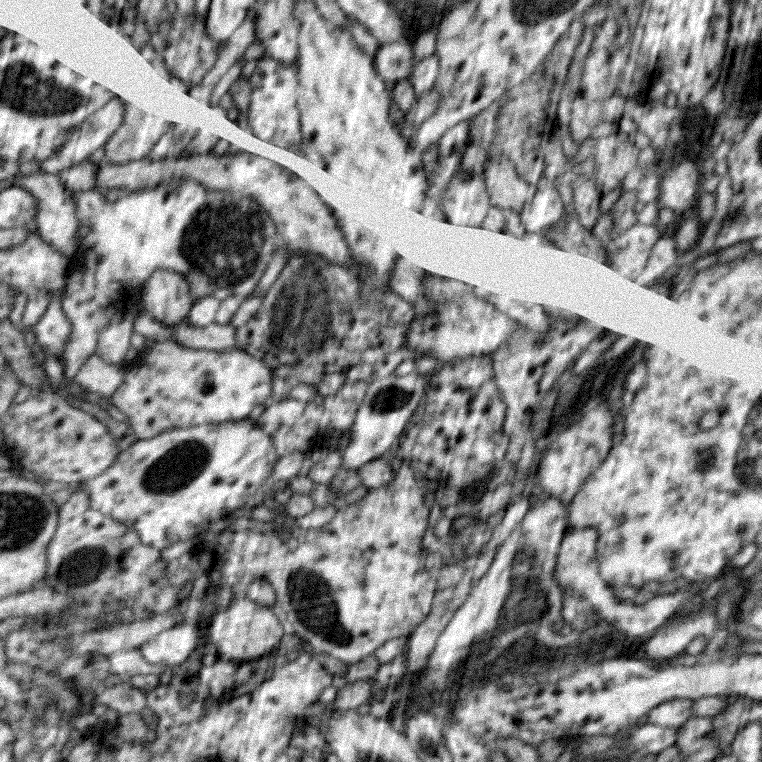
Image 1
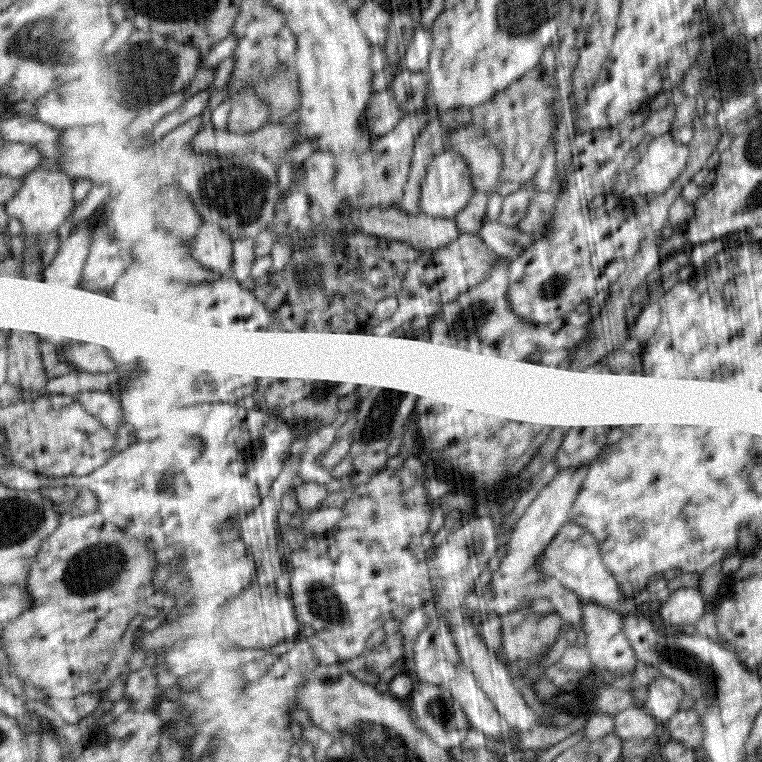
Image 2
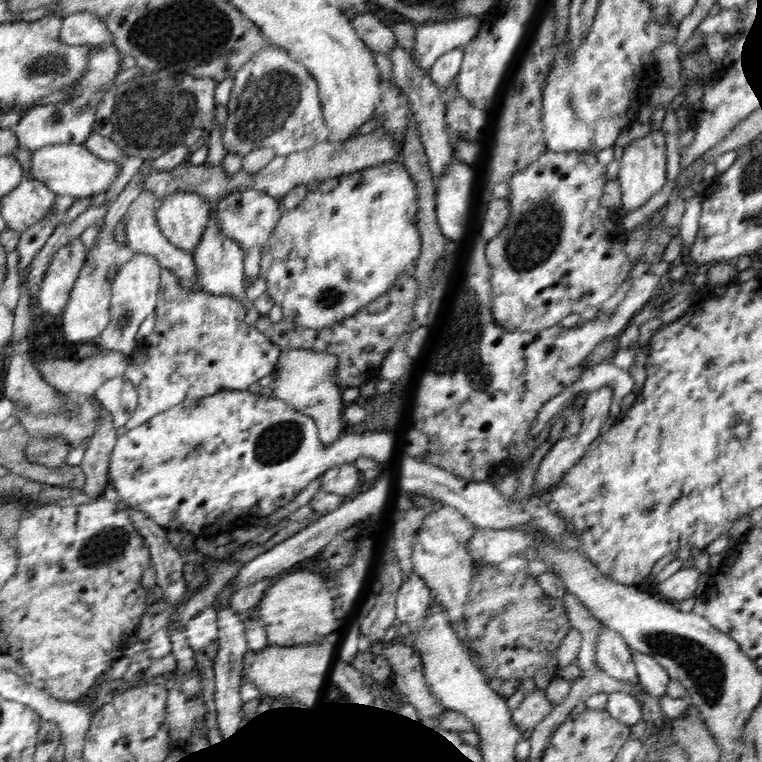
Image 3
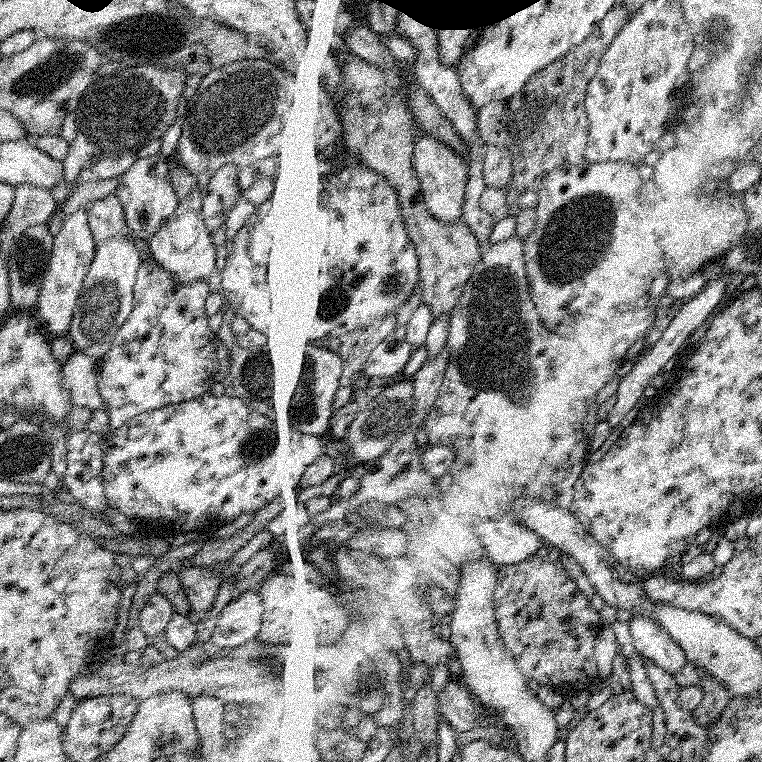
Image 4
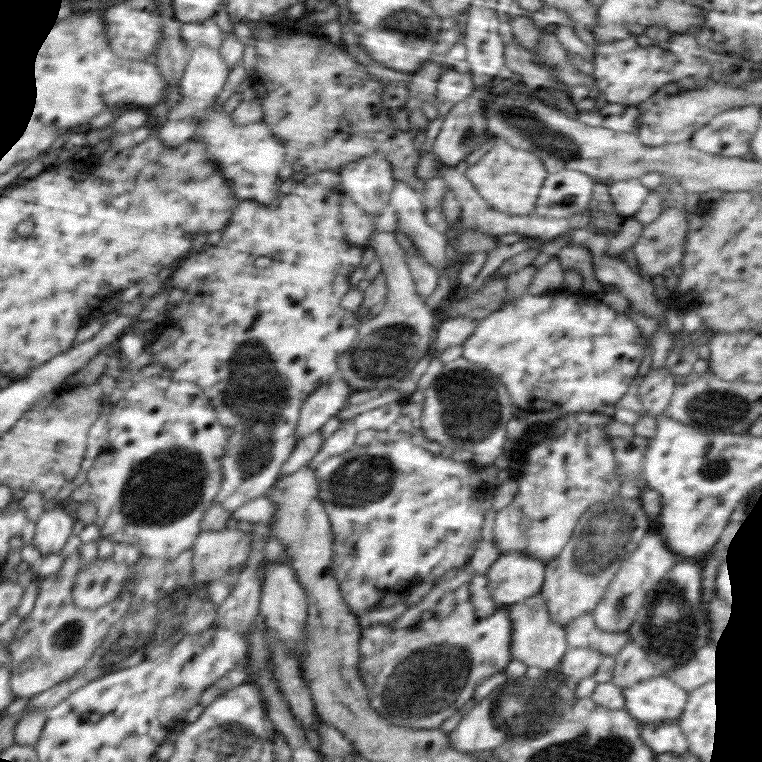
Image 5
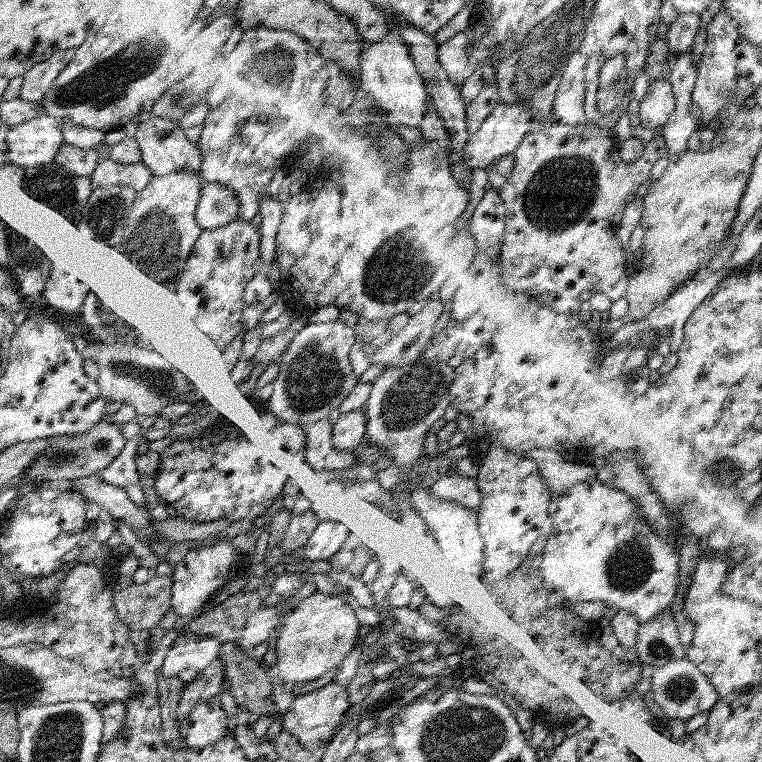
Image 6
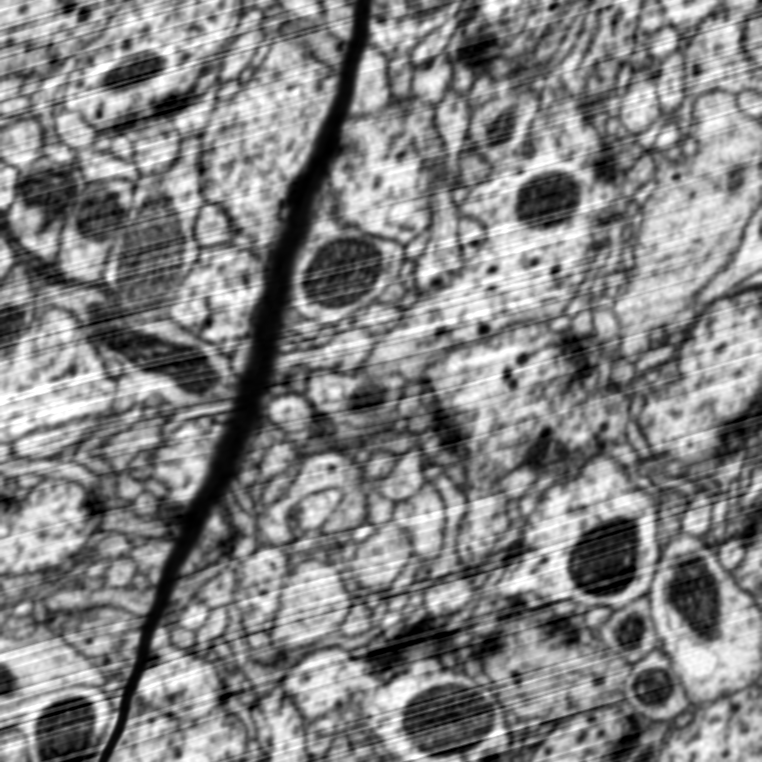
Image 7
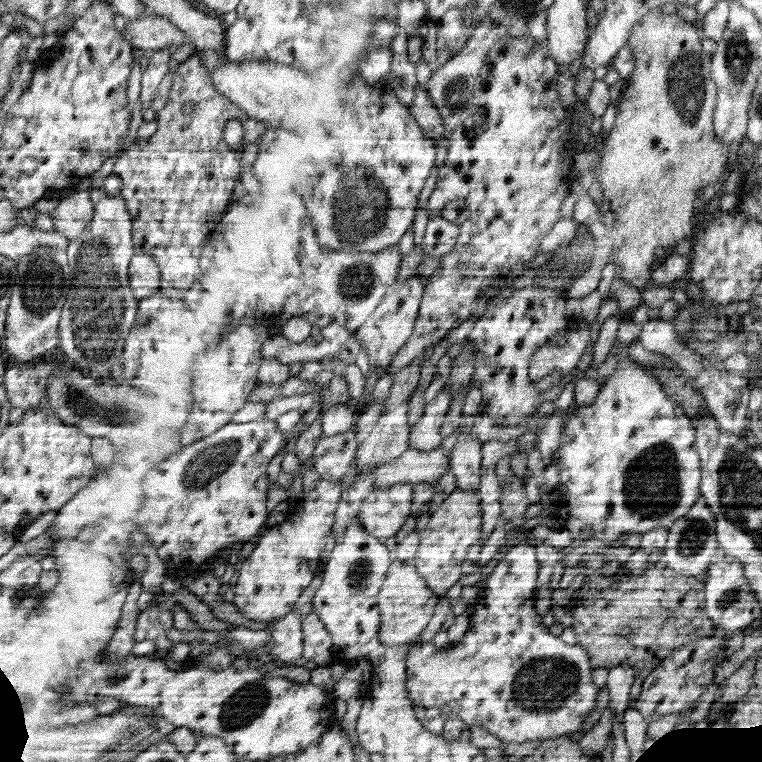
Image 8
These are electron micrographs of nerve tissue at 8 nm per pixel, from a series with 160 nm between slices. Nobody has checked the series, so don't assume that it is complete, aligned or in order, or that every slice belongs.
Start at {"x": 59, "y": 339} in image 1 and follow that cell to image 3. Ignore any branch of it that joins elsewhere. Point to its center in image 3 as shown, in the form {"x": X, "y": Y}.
{"x": 56, "y": 290}

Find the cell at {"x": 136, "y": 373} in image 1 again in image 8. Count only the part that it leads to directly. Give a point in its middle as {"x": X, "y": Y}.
{"x": 163, "y": 355}

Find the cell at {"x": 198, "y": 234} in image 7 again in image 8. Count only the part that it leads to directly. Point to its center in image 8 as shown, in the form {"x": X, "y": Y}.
{"x": 145, "y": 278}

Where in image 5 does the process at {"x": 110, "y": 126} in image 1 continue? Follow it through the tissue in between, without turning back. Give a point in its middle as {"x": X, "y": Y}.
{"x": 667, "y": 737}

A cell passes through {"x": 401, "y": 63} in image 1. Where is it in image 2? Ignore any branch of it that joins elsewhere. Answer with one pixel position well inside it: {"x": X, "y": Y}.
{"x": 376, "y": 21}

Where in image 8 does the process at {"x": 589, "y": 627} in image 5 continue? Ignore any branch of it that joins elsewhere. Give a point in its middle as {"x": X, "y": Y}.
{"x": 16, "y": 243}

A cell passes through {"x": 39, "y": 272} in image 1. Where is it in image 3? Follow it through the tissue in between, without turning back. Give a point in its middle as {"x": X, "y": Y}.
{"x": 32, "y": 201}

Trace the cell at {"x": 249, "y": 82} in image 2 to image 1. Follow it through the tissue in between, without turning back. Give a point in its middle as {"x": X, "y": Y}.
{"x": 276, "y": 26}

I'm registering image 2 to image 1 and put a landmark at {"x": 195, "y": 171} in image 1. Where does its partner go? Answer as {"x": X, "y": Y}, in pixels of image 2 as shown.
{"x": 203, "y": 125}

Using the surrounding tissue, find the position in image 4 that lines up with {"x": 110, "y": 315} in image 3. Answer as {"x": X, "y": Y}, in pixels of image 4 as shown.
{"x": 82, "y": 318}

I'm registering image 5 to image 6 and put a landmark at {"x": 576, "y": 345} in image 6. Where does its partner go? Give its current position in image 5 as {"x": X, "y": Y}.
{"x": 185, "y": 348}

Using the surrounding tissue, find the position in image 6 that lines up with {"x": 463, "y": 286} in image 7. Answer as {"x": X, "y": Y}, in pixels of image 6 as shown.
{"x": 483, "y": 276}

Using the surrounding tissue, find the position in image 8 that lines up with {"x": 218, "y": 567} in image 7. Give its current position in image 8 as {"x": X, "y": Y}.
{"x": 303, "y": 597}

